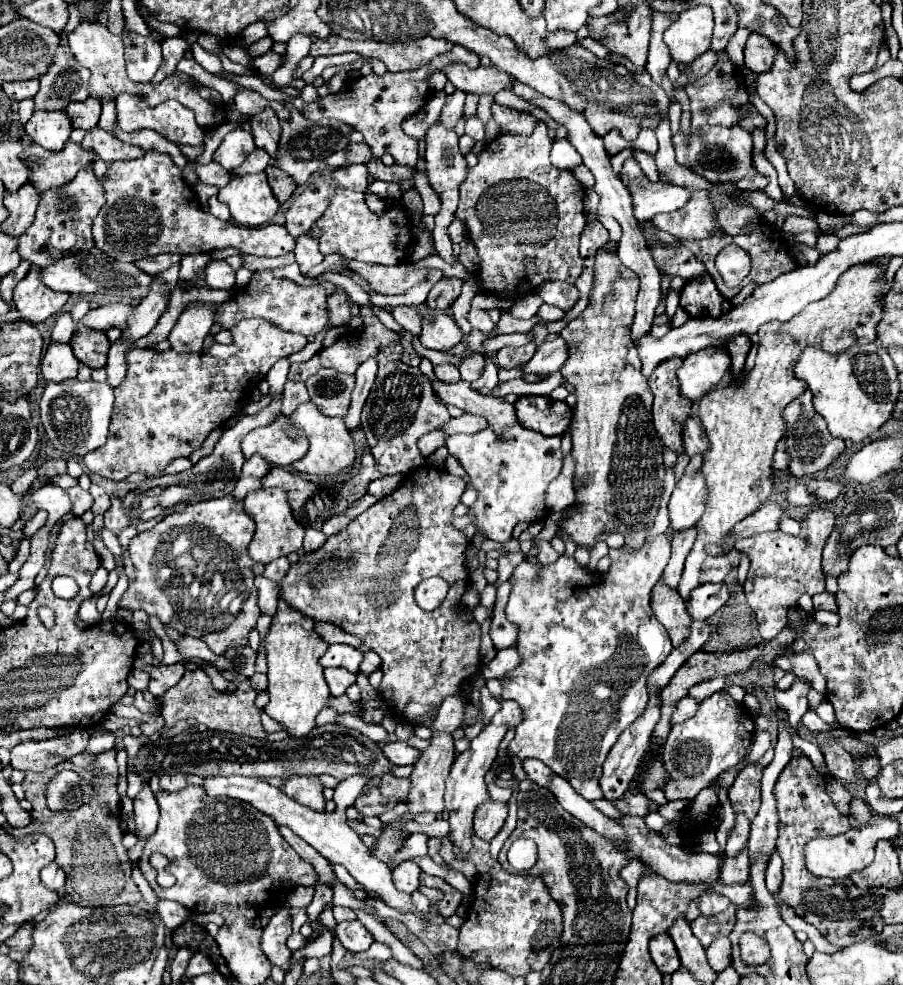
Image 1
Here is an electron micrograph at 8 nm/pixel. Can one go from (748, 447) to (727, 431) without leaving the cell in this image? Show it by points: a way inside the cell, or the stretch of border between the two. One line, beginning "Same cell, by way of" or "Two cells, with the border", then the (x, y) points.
Same cell, by way of (740, 438)

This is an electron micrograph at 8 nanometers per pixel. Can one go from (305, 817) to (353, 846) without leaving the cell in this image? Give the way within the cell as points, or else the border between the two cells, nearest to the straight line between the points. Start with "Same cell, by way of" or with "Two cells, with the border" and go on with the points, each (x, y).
Same cell, by way of (327, 834)

